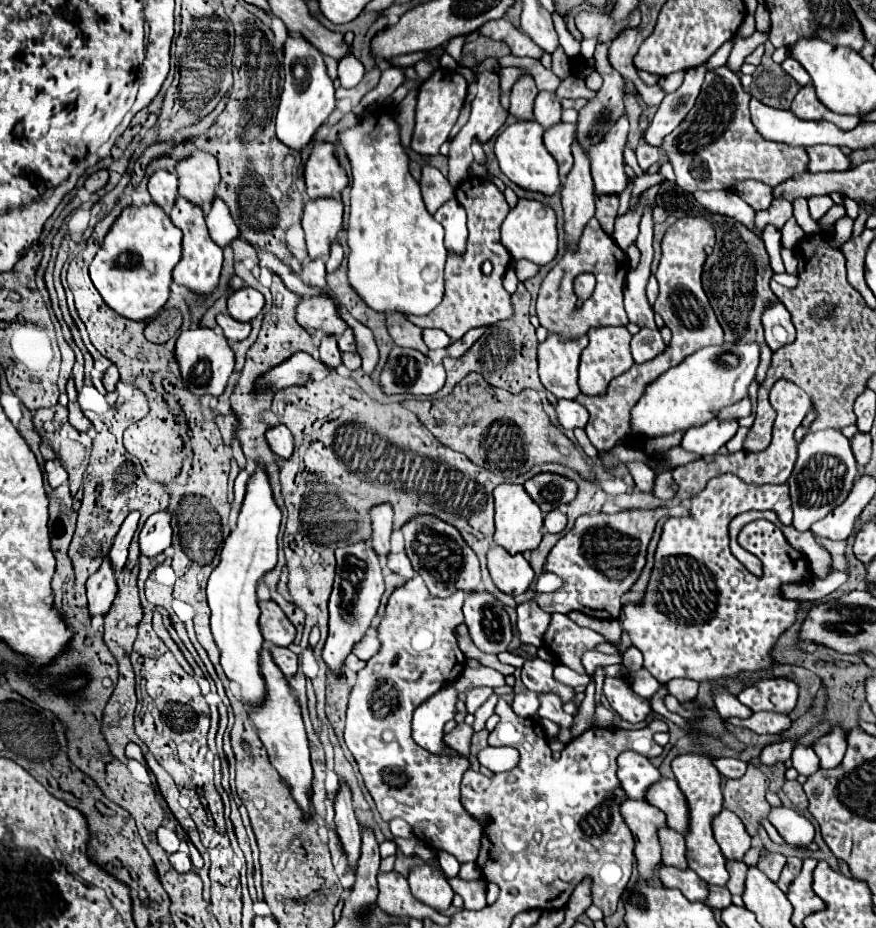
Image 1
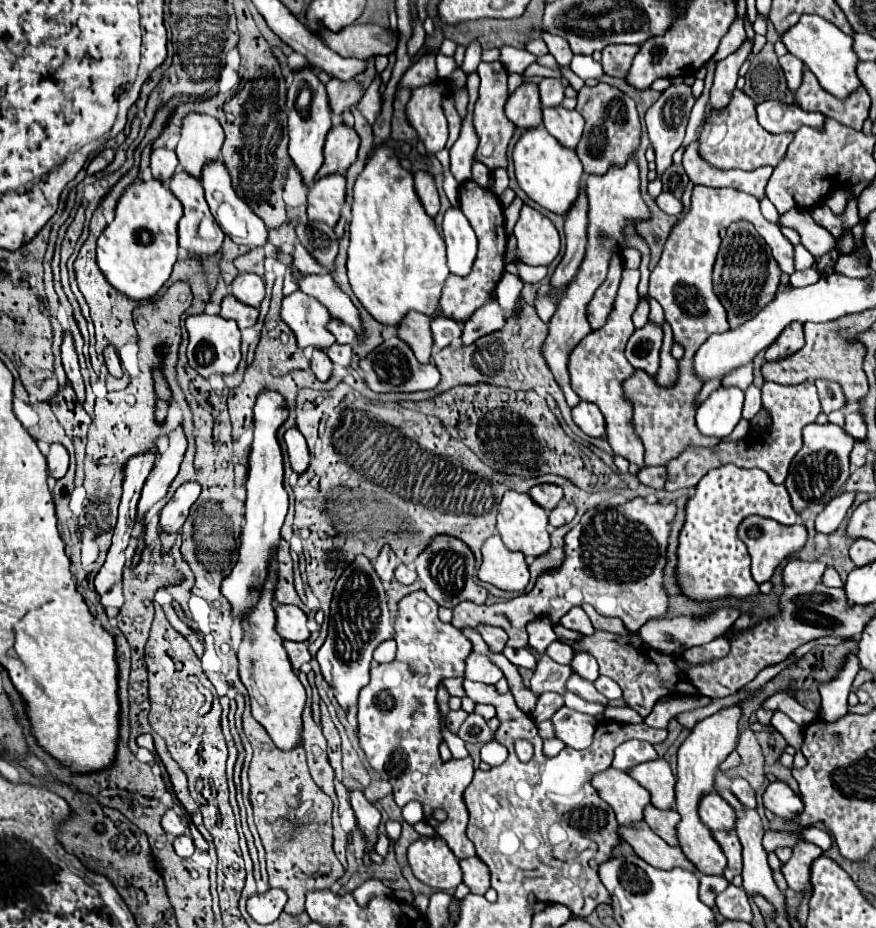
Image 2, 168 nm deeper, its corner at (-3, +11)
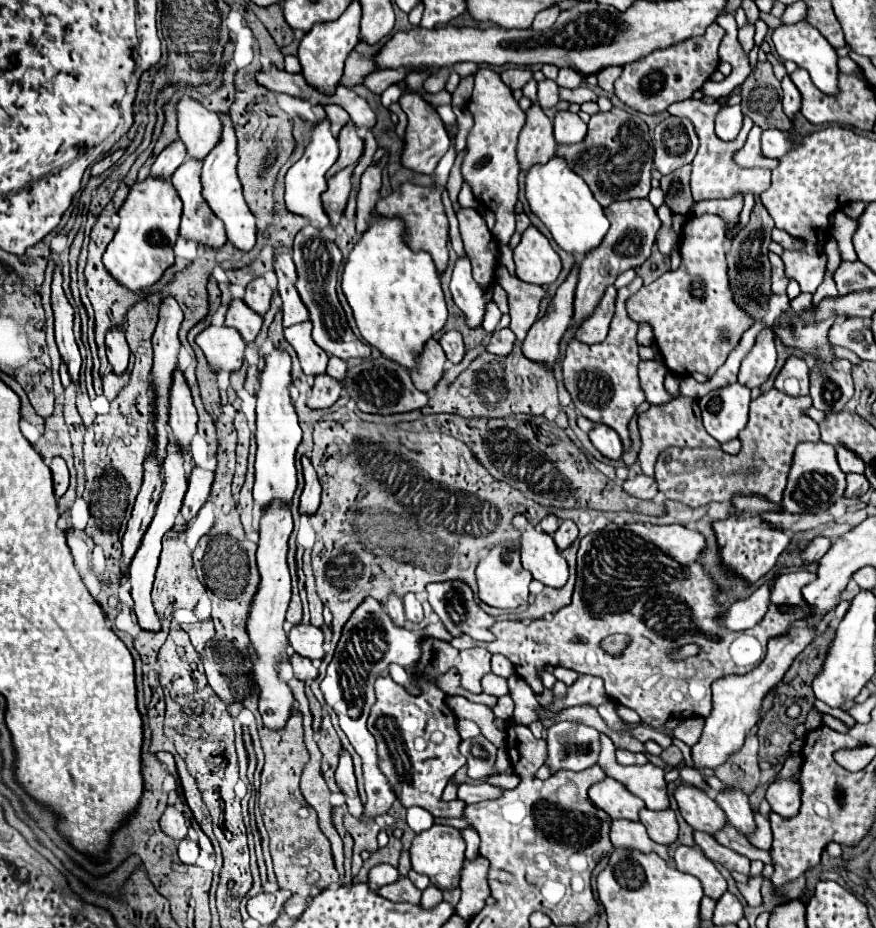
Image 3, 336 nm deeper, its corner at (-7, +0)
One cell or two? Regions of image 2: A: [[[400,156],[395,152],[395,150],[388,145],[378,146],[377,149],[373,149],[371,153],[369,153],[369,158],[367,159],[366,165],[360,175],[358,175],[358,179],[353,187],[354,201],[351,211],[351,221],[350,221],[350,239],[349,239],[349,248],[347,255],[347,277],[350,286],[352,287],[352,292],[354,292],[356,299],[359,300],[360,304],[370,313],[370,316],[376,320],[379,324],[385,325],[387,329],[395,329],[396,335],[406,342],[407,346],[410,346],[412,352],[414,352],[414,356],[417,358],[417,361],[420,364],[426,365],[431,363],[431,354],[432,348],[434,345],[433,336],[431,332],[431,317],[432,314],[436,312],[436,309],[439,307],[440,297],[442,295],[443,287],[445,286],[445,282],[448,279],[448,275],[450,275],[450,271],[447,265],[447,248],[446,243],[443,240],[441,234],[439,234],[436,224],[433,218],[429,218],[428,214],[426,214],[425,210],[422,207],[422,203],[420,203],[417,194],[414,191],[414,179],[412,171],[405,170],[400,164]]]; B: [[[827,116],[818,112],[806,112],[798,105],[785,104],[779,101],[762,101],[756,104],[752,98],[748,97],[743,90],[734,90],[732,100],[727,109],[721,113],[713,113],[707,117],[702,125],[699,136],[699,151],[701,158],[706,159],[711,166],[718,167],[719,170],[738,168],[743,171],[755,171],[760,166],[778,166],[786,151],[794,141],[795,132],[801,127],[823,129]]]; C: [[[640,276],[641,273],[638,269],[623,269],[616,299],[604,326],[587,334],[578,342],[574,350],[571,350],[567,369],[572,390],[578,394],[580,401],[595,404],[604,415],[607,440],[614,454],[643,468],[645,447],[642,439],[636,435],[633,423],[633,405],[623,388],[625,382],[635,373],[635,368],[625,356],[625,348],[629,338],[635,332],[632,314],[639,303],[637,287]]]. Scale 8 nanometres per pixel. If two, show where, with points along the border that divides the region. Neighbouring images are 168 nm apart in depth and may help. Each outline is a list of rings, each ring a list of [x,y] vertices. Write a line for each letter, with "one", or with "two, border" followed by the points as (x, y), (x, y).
A: two, border (430, 317), (412, 310), (395, 329)
B: two, border (757, 104), (755, 106), (757, 121), (767, 131), (774, 134), (794, 133)
C: one

